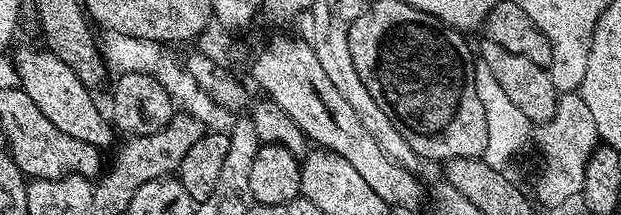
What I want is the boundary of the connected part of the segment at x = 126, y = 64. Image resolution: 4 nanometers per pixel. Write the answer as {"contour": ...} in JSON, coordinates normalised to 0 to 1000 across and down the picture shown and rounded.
{"contour":[[[177,158],[176,186],[164,205],[164,260],[171,298],[193,344],[237,340],[250,358],[269,442],[275,451],[279,498],[296,535],[314,544],[333,600],[346,600],[359,540],[359,512],[345,465],[320,405],[317,377],[308,358],[293,288],[279,256],[280,237],[271,205],[237,191],[233,177],[214,177],[203,163]]]}

